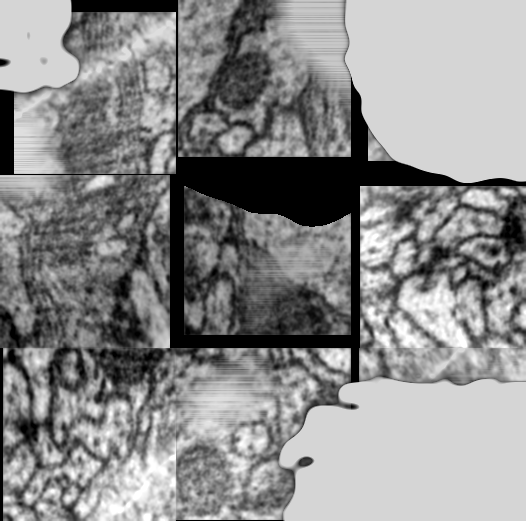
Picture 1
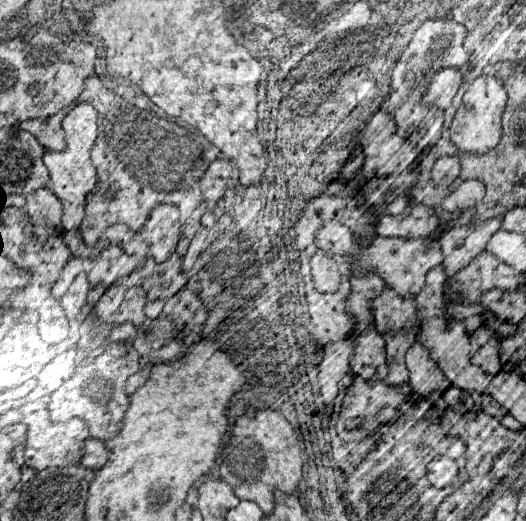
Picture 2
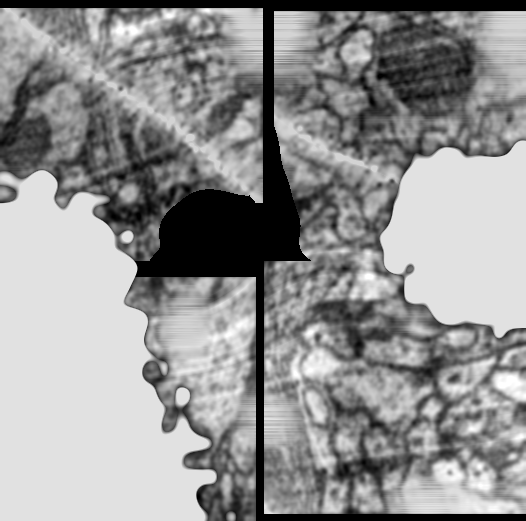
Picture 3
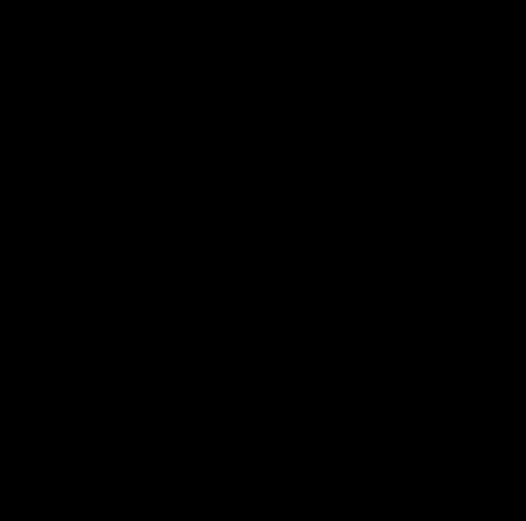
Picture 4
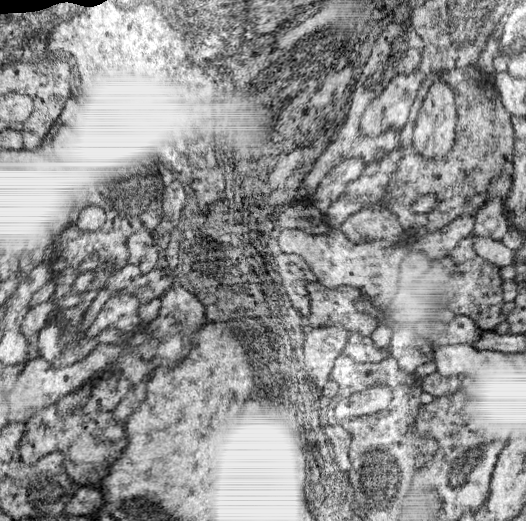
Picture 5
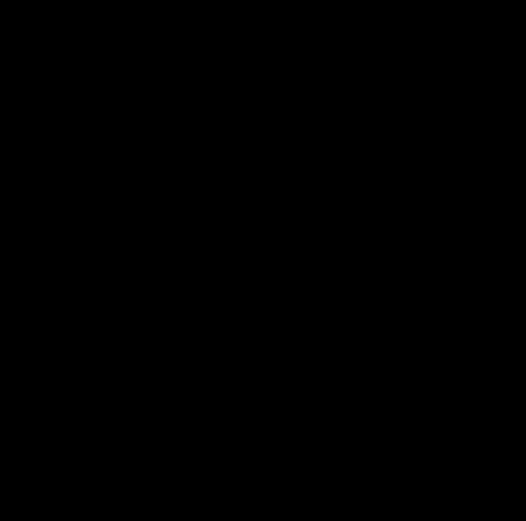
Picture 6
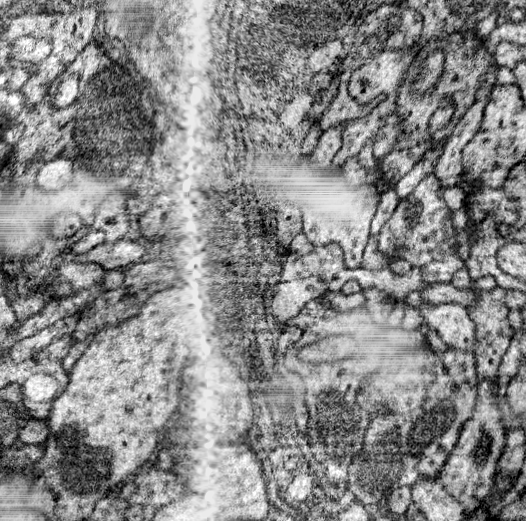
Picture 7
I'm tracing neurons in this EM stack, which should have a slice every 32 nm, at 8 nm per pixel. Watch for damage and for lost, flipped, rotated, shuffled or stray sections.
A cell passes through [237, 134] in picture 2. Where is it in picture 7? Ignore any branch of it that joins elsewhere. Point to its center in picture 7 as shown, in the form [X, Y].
[159, 1]

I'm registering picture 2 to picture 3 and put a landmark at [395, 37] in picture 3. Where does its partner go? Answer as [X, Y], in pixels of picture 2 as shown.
[118, 116]

